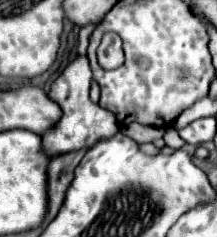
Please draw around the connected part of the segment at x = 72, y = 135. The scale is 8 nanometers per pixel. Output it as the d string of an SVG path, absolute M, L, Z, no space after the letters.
M78 56L52 82L48 96L62 108L62 116L56 122L56 126L52 126L50 130L46 130L42 134L42 150L44 150L44 154L48 158L56 158L60 154L76 152L76 150L82 150L82 148L90 150L100 140L106 140L106 138L112 138L114 134L118 134L120 128L118 128L118 122L116 122L114 114L108 112L108 110L104 110L102 106L94 104L88 98L90 82L92 82L92 70L90 70L90 64L88 64L88 58L86 56Z

